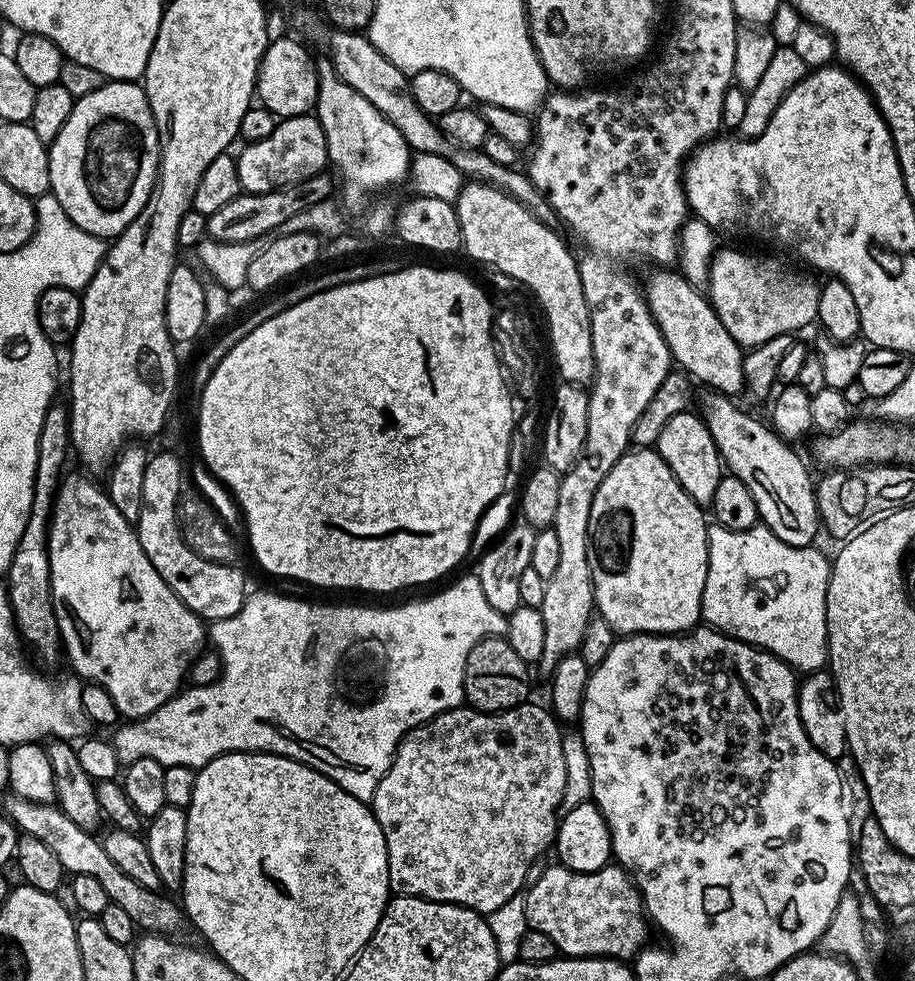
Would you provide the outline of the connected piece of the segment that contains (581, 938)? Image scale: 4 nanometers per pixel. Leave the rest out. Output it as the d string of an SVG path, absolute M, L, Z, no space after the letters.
M548 866L538 882L527 889L524 900L529 929L554 938L557 949L568 958L607 958L628 962L639 956L649 943L650 921L632 877L619 866L593 872L555 867Z

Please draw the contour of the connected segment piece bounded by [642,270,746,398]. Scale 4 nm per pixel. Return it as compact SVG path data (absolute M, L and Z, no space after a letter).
M652 270L648 276L648 281L643 281L642 291L648 308L652 311L652 317L656 320L656 325L662 330L662 338L670 350L673 361L693 381L702 383L716 394L723 394L729 398L739 397L739 392L745 391L744 387L744 358L745 349L741 348L734 338L730 338L730 330L722 326L718 314L712 309L712 302L701 289L695 288L685 276L681 276L676 270Z

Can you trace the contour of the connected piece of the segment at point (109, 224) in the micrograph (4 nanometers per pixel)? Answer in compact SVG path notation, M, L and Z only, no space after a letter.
M131 80L106 82L100 89L77 99L66 126L58 130L58 138L48 150L50 162L51 195L62 202L62 210L82 230L92 236L115 238L120 235L146 206L153 188L156 187L156 173L160 171L160 139L143 87Z

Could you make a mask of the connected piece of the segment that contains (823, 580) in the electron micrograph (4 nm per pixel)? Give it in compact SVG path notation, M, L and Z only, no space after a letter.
M757 522L750 530L709 527L708 569L700 607L703 623L735 640L771 652L797 673L819 672L828 659L826 594L831 573L829 557L822 555L815 546L790 546L763 523Z

